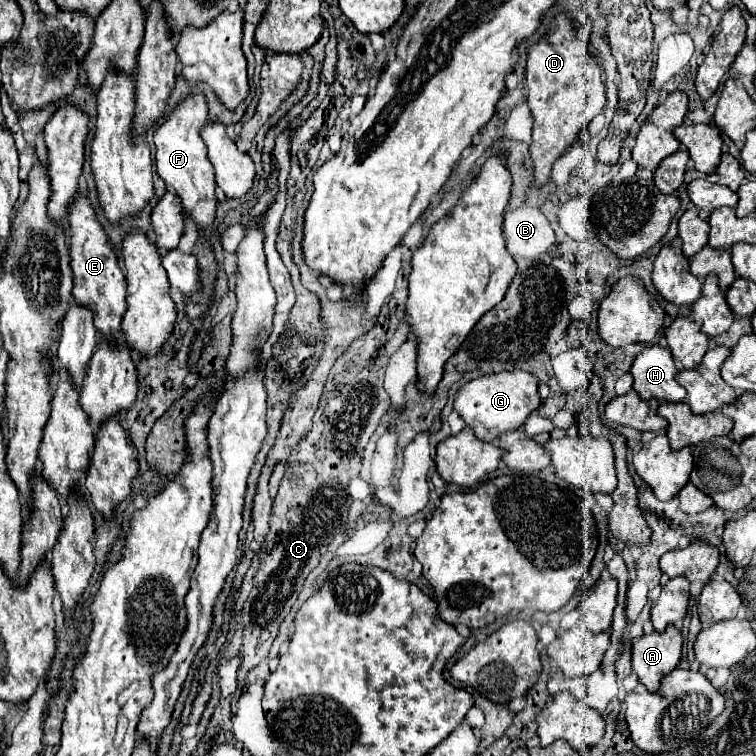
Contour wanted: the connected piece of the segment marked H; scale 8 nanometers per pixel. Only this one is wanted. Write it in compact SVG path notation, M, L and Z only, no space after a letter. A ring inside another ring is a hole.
M646 347L634 359L634 389L644 401L686 401L686 391L676 381L676 373L678 367L668 347Z

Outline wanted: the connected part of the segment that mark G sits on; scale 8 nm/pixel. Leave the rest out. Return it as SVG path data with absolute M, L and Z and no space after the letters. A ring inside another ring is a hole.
M502 371L496 375L484 375L474 381L468 381L458 389L454 401L454 409L482 441L496 441L502 433L522 427L524 421L540 405L542 399L538 395L538 379L526 371Z

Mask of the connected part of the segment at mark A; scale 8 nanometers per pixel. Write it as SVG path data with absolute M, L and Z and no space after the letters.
M668 625L664 633L642 635L632 641L632 669L648 691L656 693L666 673L678 667L682 657L682 635Z

